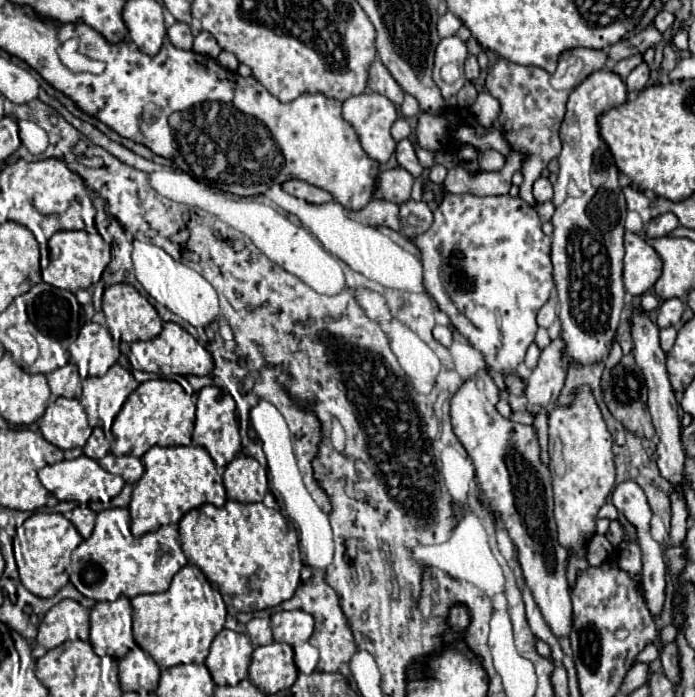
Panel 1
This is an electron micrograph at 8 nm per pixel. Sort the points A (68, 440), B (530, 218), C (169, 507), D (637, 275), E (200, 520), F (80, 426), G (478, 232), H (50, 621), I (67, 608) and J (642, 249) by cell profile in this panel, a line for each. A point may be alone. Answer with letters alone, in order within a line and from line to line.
A F
B G
C
D J
E
H I

